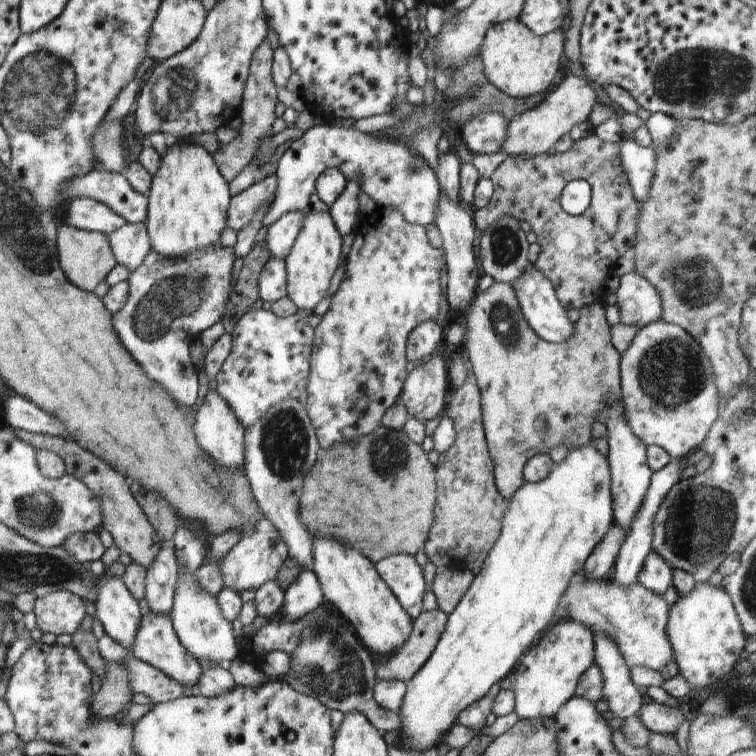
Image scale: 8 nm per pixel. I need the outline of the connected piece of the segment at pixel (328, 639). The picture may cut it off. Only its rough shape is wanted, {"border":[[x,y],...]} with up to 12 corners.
{"border":[[337,616],[301,632],[282,679],[382,733],[372,656]]}

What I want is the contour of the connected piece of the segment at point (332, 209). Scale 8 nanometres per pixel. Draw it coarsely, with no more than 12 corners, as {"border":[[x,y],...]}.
{"border":[[349,180],[329,206],[337,231],[342,235],[354,230],[358,181]]}

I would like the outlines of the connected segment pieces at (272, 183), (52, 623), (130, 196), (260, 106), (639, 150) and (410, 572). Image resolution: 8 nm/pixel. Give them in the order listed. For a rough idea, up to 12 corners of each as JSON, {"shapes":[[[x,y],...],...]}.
{"shapes":[[[276,175],[256,179],[231,198],[226,227],[240,231],[261,204],[271,205]],[[54,590],[37,598],[37,627],[74,634],[88,617],[83,600]],[[92,169],[70,179],[65,199],[109,206],[127,223],[144,223],[147,197],[121,173]],[[266,39],[254,51],[241,128],[211,154],[227,183],[272,136],[277,88]],[[623,138],[619,155],[636,200],[645,201],[654,148]],[[412,555],[375,563],[380,578],[414,620],[427,584]]]}

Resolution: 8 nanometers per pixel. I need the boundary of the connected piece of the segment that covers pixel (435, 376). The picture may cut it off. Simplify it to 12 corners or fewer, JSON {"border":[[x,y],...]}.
{"border":[[439,352],[408,373],[398,400],[426,422],[444,414],[450,392]]}

